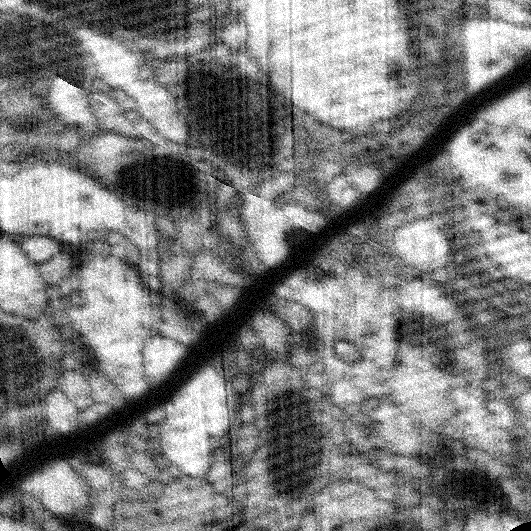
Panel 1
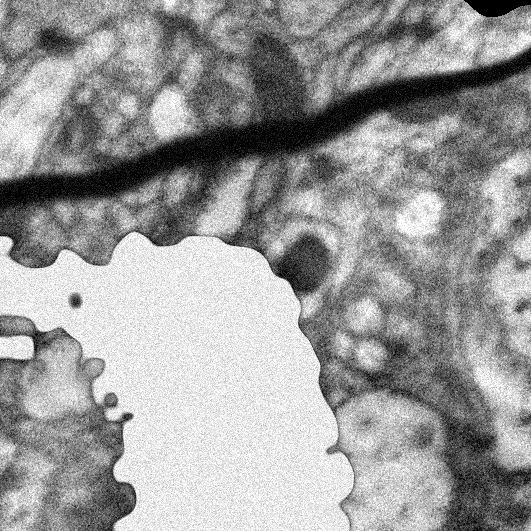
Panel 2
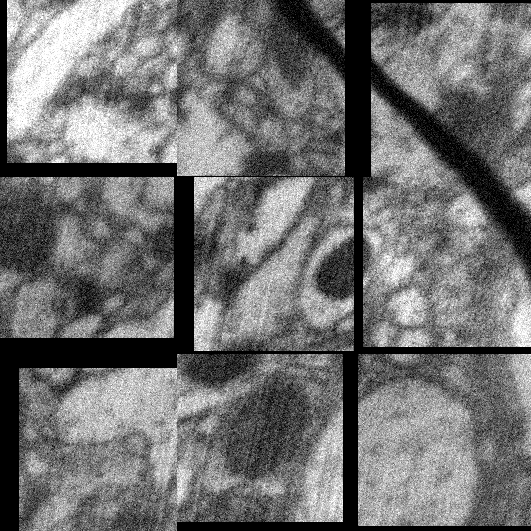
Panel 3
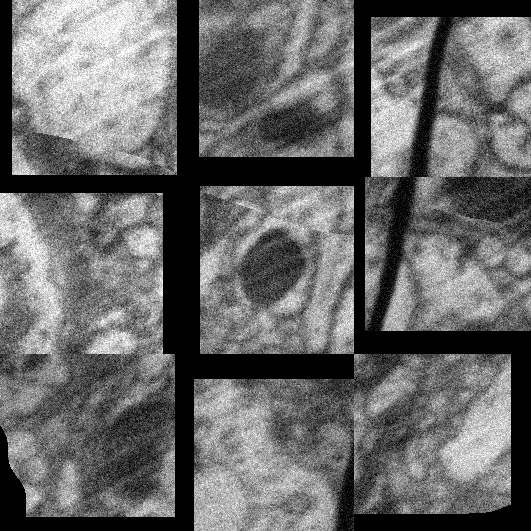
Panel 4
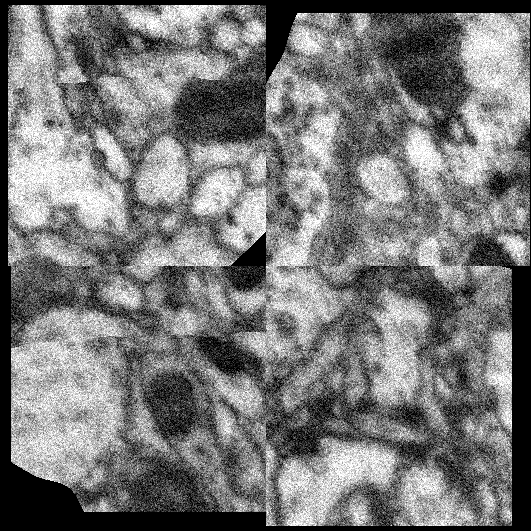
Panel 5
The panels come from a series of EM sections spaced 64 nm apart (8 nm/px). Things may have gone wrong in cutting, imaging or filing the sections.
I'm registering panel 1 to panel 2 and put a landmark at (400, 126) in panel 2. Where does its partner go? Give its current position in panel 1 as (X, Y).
(404, 306)

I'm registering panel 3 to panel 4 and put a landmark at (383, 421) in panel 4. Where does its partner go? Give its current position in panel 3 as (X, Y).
(188, 42)

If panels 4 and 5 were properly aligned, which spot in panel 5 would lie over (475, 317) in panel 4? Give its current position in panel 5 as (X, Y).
(460, 492)

